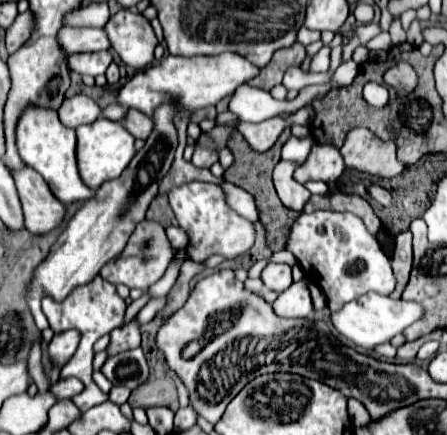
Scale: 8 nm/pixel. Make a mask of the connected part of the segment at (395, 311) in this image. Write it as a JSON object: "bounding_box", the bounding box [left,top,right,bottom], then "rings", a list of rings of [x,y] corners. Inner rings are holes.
{"bounding_box":[331,292,423,350],"rings":[[[369,292],[369,294],[363,294],[361,298],[357,298],[357,300],[349,302],[347,306],[343,306],[331,318],[333,318],[333,326],[337,328],[339,334],[343,334],[345,338],[353,340],[355,344],[359,344],[367,350],[375,350],[377,346],[389,342],[393,336],[403,334],[403,330],[407,326],[411,326],[413,322],[421,320],[421,316],[423,316],[423,306],[419,306],[417,302],[393,300],[389,296]]]}

